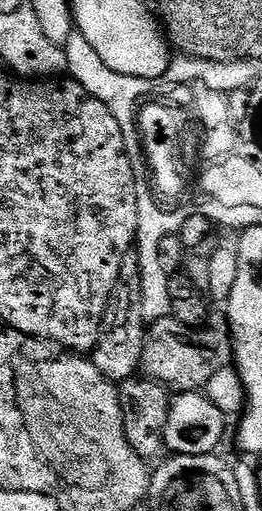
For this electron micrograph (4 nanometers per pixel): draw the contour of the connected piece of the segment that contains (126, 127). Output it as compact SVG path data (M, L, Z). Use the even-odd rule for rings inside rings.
M78 31L72 33L65 48L70 76L74 80L80 81L85 87L85 91L89 91L97 99L101 99L101 103L105 103L105 107L109 107L109 111L113 111L113 119L117 119L117 123L121 123L121 131L125 135L125 147L137 183L137 215L139 216L137 252L140 263L141 315L147 323L160 321L163 317L171 316L171 296L167 282L169 274L161 271L157 259L157 247L161 247L161 239L165 239L170 233L178 233L182 226L179 221L175 221L175 214L159 213L155 194L147 190L148 181L145 179L145 173L141 166L141 151L139 144L135 142L133 121L136 96L149 91L153 87L153 83L149 79L126 77L123 74L118 74L117 71L111 71L102 61L100 55L97 55L93 47L89 45L89 40L85 39Z

